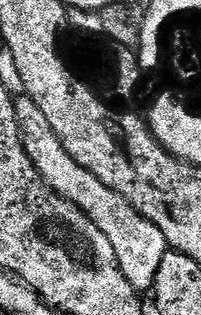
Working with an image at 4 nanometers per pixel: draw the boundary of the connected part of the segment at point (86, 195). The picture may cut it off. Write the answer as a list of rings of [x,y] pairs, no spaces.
[[[56,150],[52,160],[41,163],[39,169],[53,192],[71,204],[76,204],[78,210],[84,212],[86,218],[90,218],[90,222],[102,230],[102,234],[106,234],[110,246],[114,246],[114,254],[118,256],[118,266],[122,266],[126,282],[130,282],[130,286],[134,286],[137,292],[147,293],[147,288],[149,291],[155,285],[158,266],[162,266],[162,258],[170,250],[162,230],[158,230],[158,226],[154,226],[145,216],[138,215],[134,206],[122,198],[122,194],[98,182],[90,170],[78,166],[78,162],[74,162],[74,158],[70,158],[66,151]]]

